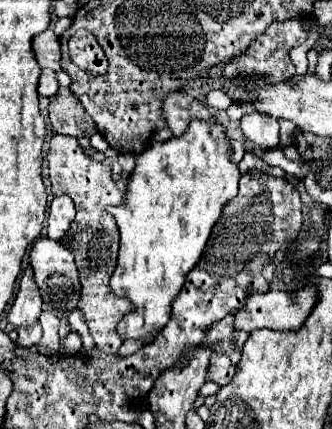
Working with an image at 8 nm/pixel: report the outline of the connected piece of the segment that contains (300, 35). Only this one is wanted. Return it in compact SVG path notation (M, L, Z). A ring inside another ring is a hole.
M291 18L283 24L271 24L263 34L257 36L257 40L247 46L235 60L229 60L223 68L223 76L227 78L227 82L223 82L223 92L233 100L233 102L239 102L239 100L247 100L249 96L243 94L243 90L239 90L237 86L237 80L233 78L233 74L265 74L267 78L271 80L289 80L295 76L295 64L291 62L289 58L289 50L297 44L303 44L307 40L307 32L303 28L303 20L301 18Z

